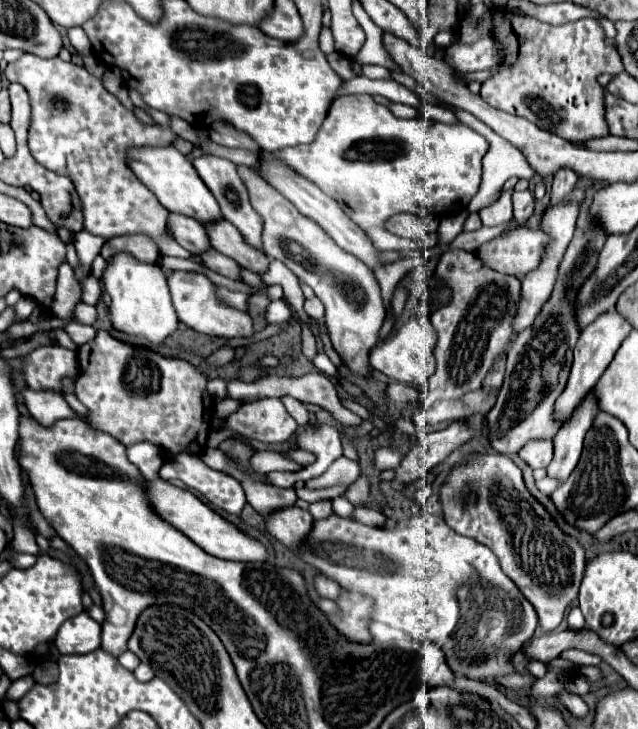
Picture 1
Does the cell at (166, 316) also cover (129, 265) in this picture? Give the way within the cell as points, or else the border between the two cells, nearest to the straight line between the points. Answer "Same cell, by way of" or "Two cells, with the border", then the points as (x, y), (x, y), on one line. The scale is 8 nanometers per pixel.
Same cell, by way of (164, 310)

